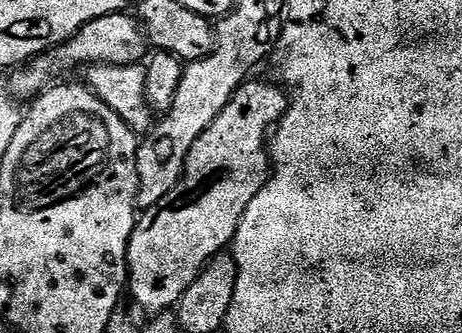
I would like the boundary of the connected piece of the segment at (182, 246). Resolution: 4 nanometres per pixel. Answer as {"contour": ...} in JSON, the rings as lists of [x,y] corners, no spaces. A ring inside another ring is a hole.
{"contour":[[[247,81],[231,97],[231,101],[211,121],[211,125],[191,145],[185,162],[185,172],[181,180],[154,207],[148,208],[138,218],[129,242],[129,270],[127,272],[127,291],[148,313],[165,313],[176,308],[181,295],[199,277],[205,264],[216,255],[222,254],[232,244],[235,233],[241,224],[247,205],[255,201],[259,189],[263,189],[271,171],[267,140],[271,129],[276,128],[285,116],[287,95],[276,82],[253,83]]]}

